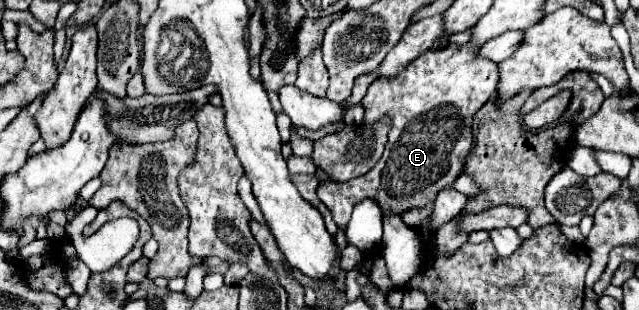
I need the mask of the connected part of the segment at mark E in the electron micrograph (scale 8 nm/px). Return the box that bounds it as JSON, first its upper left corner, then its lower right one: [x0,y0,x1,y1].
[317,44,499,232]

